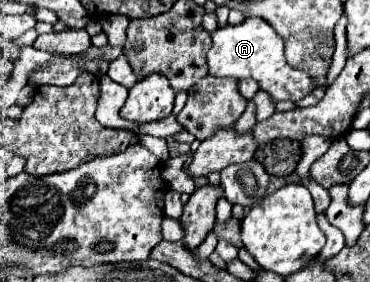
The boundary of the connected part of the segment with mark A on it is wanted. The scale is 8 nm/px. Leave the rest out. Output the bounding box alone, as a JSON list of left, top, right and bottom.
[206,18,312,102]

